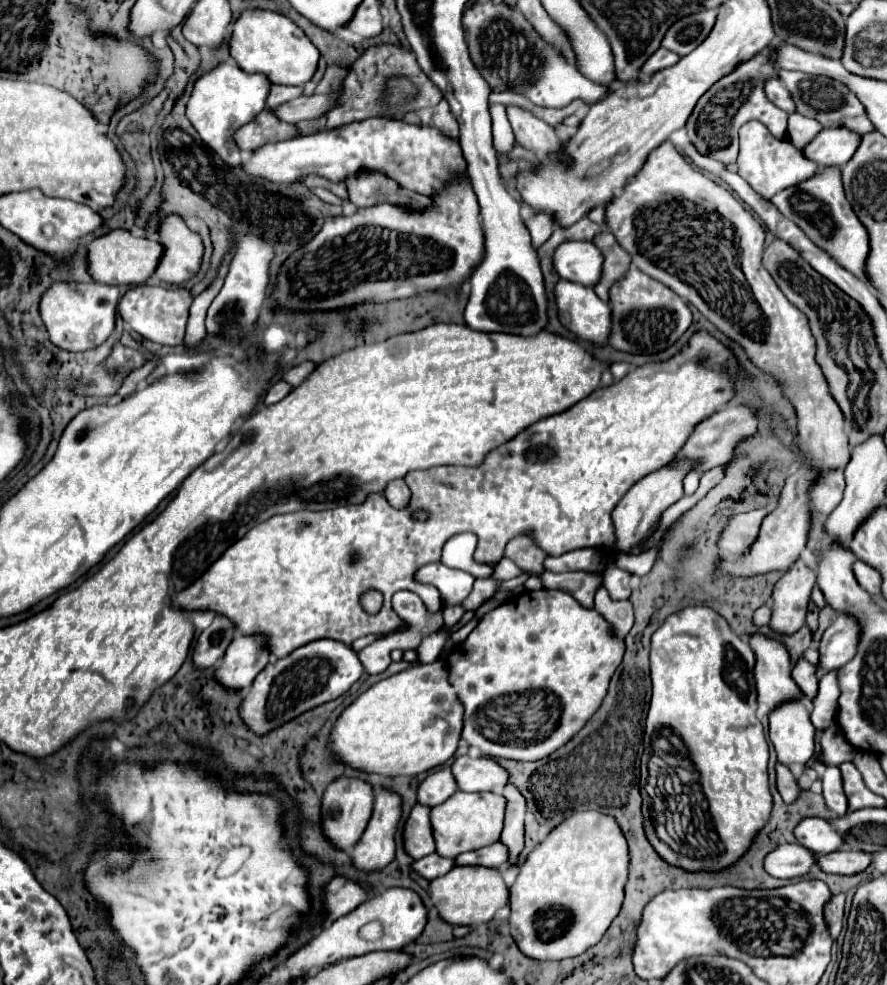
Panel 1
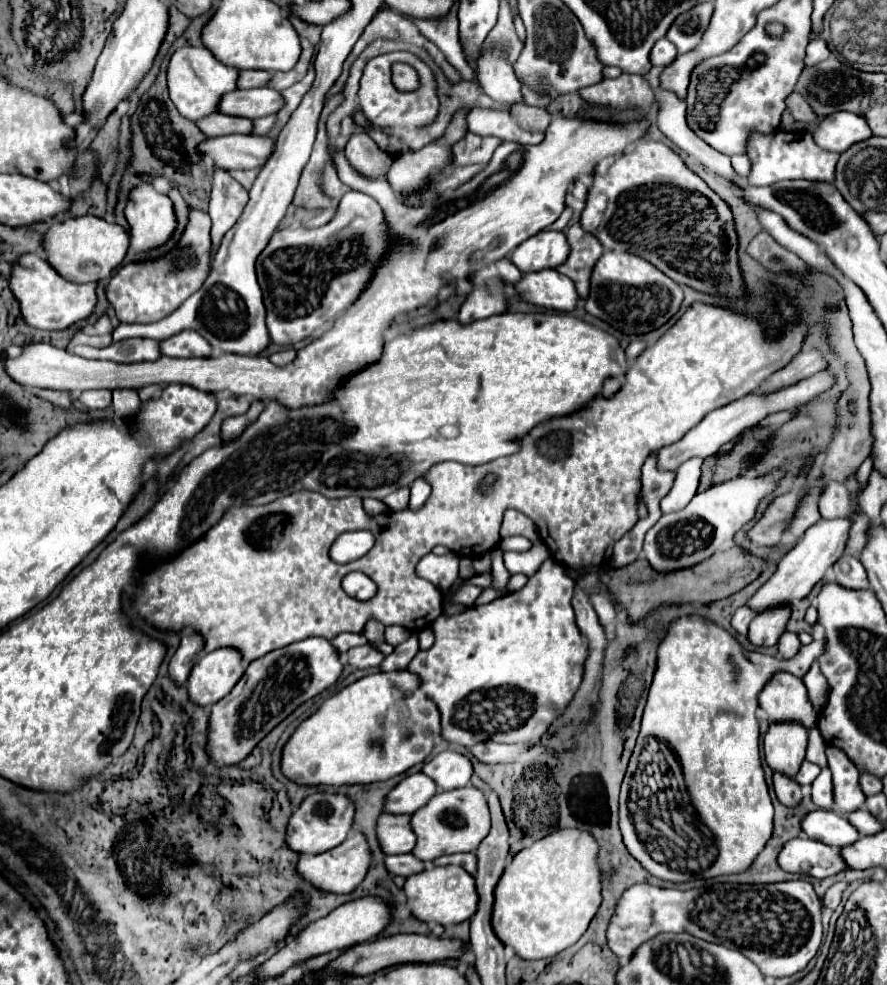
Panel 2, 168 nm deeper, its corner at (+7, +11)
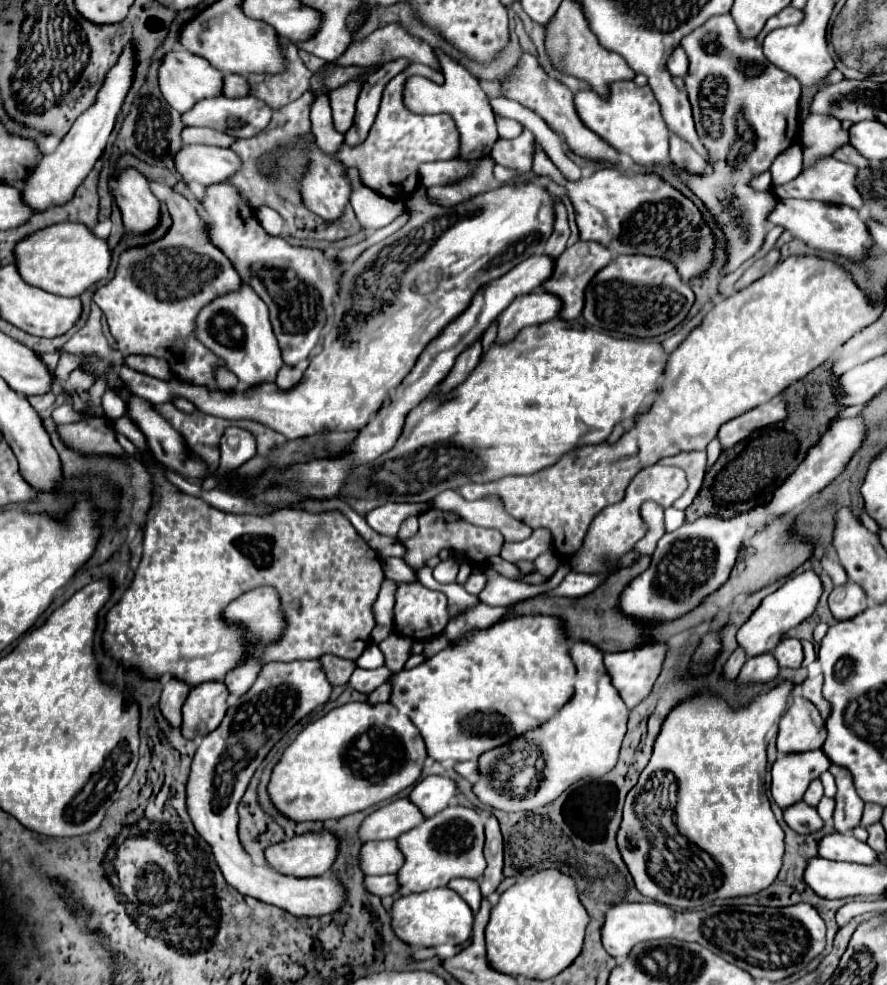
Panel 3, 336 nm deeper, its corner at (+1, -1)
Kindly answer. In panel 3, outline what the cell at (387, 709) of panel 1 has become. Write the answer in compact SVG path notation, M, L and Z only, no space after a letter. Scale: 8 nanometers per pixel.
M347 703L329 711L315 723L307 725L297 735L297 739L285 749L281 759L275 763L267 785L267 793L275 809L295 823L339 819L349 813L357 813L381 801L387 801L395 793L413 785L421 775L425 759L427 751L419 731L411 723L411 719L397 707L393 707L391 703Z

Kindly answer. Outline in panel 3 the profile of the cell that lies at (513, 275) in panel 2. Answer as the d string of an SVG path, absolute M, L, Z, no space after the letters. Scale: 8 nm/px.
M493 321L487 331L483 334L482 337L482 347L483 347L483 353L481 357L488 351L490 345L495 341L497 336L497 321Z

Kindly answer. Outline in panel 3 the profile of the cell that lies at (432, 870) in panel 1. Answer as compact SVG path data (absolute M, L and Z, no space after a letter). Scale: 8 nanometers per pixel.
M395 875L365 877L363 885L367 887L367 891L371 891L371 895L379 895L379 897L387 897L387 895L393 895L395 891L399 891L399 883L397 883Z

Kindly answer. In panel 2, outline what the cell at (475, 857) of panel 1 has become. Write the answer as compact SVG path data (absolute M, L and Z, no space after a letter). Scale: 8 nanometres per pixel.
M457 853L457 855L441 855L433 861L433 865L449 865L449 863L455 863L455 865L461 865L465 867L469 873L475 873L477 871L477 855L475 853Z

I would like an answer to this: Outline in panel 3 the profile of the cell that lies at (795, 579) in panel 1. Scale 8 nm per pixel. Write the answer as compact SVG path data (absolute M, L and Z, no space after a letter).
M771 653L757 655L741 667L741 673L737 677L739 685L765 685L773 681L779 673L779 665L775 663L775 657Z

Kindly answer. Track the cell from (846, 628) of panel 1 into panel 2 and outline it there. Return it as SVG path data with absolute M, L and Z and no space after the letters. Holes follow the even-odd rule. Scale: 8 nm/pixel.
M683 615L667 627L665 637L657 645L657 669L640 725L639 745L629 761L619 801L623 843L653 877L683 883L689 879L741 873L753 863L773 831L773 805L759 751L760 730L755 715L757 695L775 671L789 671L802 678L823 653L825 639L817 639L803 645L793 659L777 661L775 657L747 651L729 631L701 615ZM647 735L665 741L679 759L677 763L681 765L683 779L679 781L679 793L673 793L671 803L659 801L657 791L651 791L643 777L643 767L639 767L637 755L641 755L641 747L645 747L643 739ZM655 815L663 821L657 821ZM639 825L647 825L647 831L639 833Z

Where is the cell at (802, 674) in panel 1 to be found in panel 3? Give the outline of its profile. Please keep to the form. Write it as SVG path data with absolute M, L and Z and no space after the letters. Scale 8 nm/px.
M781 639L779 645L773 649L773 655L781 669L799 669L803 663L803 649L799 639Z

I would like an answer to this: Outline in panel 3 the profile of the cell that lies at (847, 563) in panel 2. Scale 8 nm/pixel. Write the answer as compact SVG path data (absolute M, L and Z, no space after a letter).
M849 581L847 585L835 587L831 591L829 609L835 621L847 621L867 609L867 597L859 585Z

